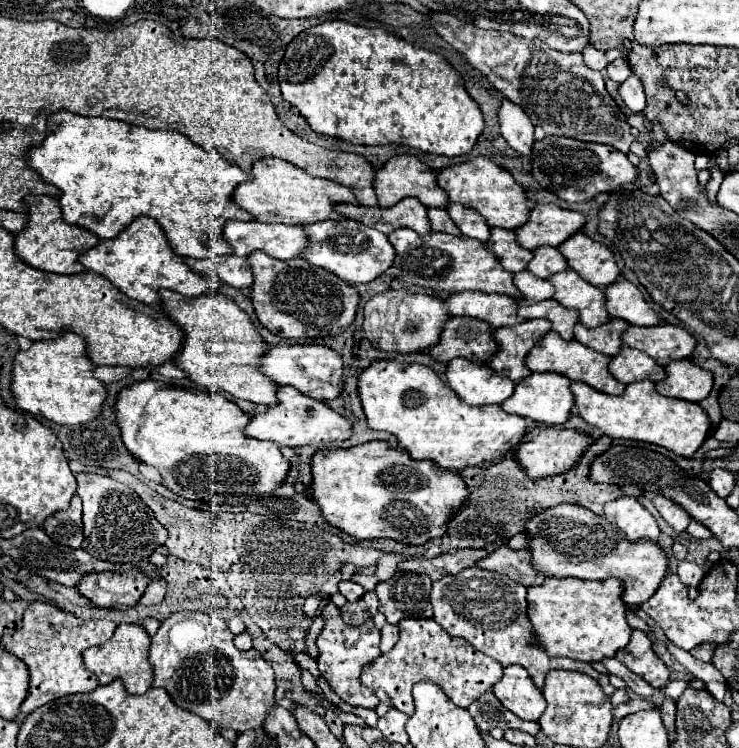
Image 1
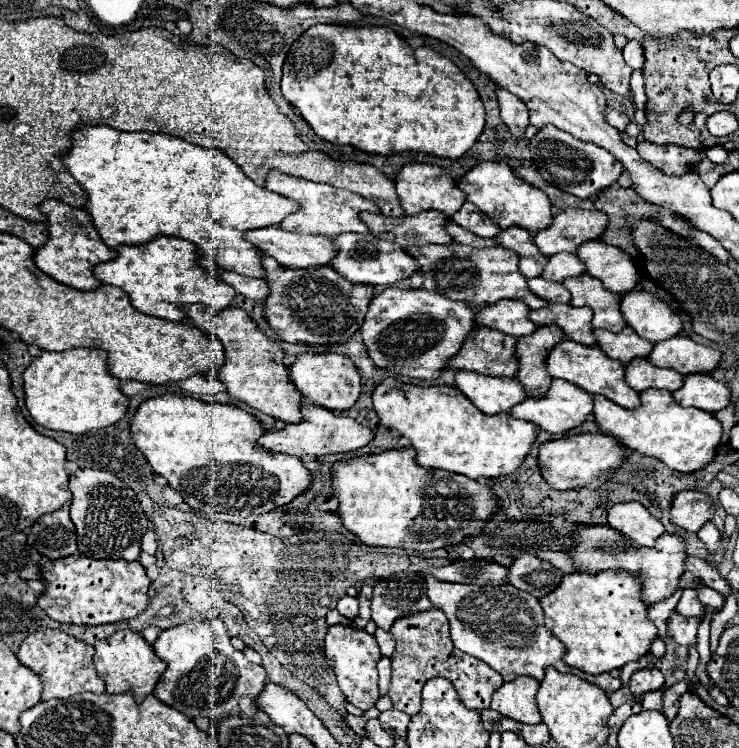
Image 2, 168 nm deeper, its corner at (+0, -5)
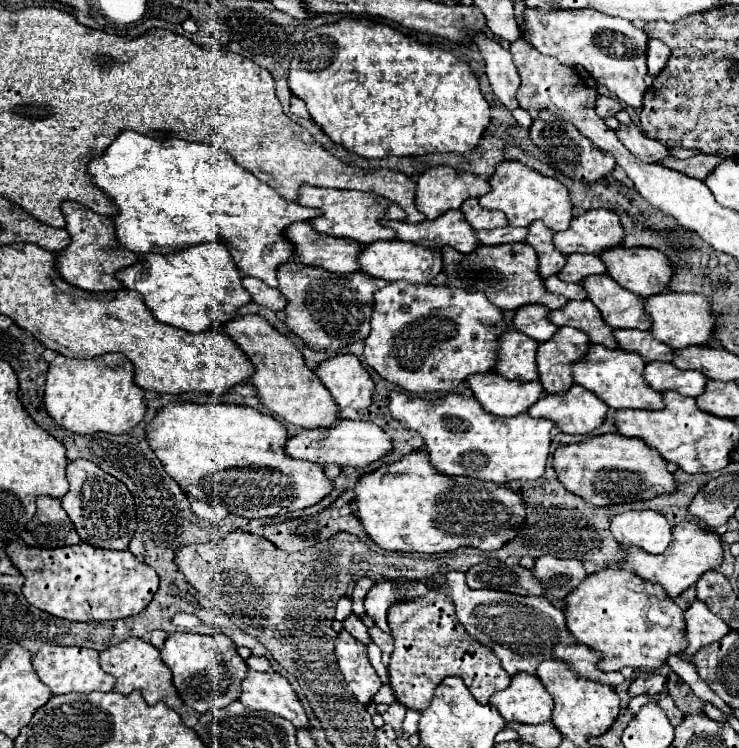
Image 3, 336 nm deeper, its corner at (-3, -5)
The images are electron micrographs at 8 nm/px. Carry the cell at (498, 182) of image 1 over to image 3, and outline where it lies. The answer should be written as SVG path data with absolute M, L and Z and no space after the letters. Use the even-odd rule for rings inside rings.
M500 162L496 172L490 176L490 188L492 190L478 200L480 206L504 212L510 226L528 226L534 220L542 220L552 232L560 232L568 228L572 220L572 202L566 186L560 180L542 176L520 162Z

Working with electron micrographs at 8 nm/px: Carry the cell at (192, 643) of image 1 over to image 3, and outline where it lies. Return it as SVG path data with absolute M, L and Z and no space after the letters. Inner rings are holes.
M174 632L166 638L162 650L164 664L172 670L174 686L182 702L196 712L204 714L212 708L224 708L240 698L240 684L248 674L248 664L238 656L234 642L226 634L192 634Z

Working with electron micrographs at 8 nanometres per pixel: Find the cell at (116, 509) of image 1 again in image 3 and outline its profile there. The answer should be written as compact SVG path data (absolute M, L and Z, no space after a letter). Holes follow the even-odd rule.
M88 460L70 462L66 474L70 490L62 498L62 508L74 522L74 528L80 534L82 542L104 550L128 550L128 544L134 538L138 526L134 498L128 488Z

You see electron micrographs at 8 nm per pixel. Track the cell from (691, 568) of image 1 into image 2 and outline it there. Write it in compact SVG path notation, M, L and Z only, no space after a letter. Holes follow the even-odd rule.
M687 588L683 592L683 596L681 596L679 604L677 604L677 612L681 616L685 616L685 618L699 618L699 620L703 620L707 616L705 606L699 602L697 592L693 588Z

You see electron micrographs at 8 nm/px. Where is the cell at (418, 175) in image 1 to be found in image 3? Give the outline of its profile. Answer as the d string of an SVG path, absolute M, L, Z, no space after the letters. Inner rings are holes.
M432 166L416 182L416 208L426 218L438 218L446 210L458 210L468 198L480 198L490 190L486 176L458 172L450 166Z

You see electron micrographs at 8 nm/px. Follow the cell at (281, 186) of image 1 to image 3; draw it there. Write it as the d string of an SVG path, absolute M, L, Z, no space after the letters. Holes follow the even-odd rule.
M310 184L300 186L300 196L296 200L302 206L314 206L322 210L322 216L316 220L310 220L312 228L318 232L324 232L328 236L340 236L340 238L350 238L360 244L370 244L376 240L392 240L396 238L396 232L390 228L384 228L380 220L404 220L406 212L390 202L388 198L368 194L368 192L358 192L358 190L336 190L336 188L316 188Z

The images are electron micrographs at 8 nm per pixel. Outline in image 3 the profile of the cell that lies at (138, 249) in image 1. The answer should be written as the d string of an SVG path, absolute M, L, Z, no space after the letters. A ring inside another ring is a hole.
M220 242L196 244L170 254L144 254L140 262L118 270L116 280L120 280L124 288L142 294L146 308L156 320L192 334L236 318L240 306L252 300L242 288L240 272L228 248Z

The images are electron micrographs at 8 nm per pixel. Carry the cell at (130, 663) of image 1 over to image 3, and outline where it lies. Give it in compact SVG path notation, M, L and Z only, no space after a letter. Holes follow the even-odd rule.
M128 638L128 640L124 640L112 648L106 648L104 652L100 652L100 666L104 672L108 672L116 678L116 684L114 684L116 692L130 694L132 690L140 690L148 704L156 704L162 700L168 708L176 710L182 716L184 724L190 728L194 728L196 720L200 718L200 714L196 710L182 704L180 696L176 694L176 688L172 688L170 668L162 662L160 650L156 646L152 646L150 642L144 642L142 638Z

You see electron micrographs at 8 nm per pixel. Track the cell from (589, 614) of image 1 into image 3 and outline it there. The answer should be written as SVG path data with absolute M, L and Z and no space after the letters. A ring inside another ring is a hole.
M604 568L596 574L586 576L584 584L580 584L580 588L572 592L572 596L564 598L568 600L568 608L562 608L566 616L566 628L578 642L602 654L602 660L598 660L598 668L602 672L616 672L622 670L624 666L636 670L658 670L670 654L680 654L686 648L686 640L684 640L686 608L678 606L674 600L668 600L664 594L666 592L660 584L646 582L630 570Z

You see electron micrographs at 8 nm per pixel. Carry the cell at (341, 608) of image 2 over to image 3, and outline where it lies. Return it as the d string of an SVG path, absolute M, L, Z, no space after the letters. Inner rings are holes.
M354 612L344 620L344 630L348 630L356 640L360 640L362 644L368 644L370 642L370 634L368 634L368 628L364 626L364 622L360 620L360 616L356 616Z

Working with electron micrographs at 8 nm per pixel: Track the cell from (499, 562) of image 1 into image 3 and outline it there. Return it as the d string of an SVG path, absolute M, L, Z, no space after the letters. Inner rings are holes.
M540 556L532 566L532 574L544 584L546 600L564 600L564 596L574 590L586 572L580 560L560 560L554 556Z

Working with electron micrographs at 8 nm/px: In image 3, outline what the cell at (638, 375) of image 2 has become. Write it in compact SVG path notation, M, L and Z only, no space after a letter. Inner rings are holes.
M648 362L644 368L644 380L658 392L674 390L682 396L698 396L704 392L708 378L694 370L678 370L670 362Z

